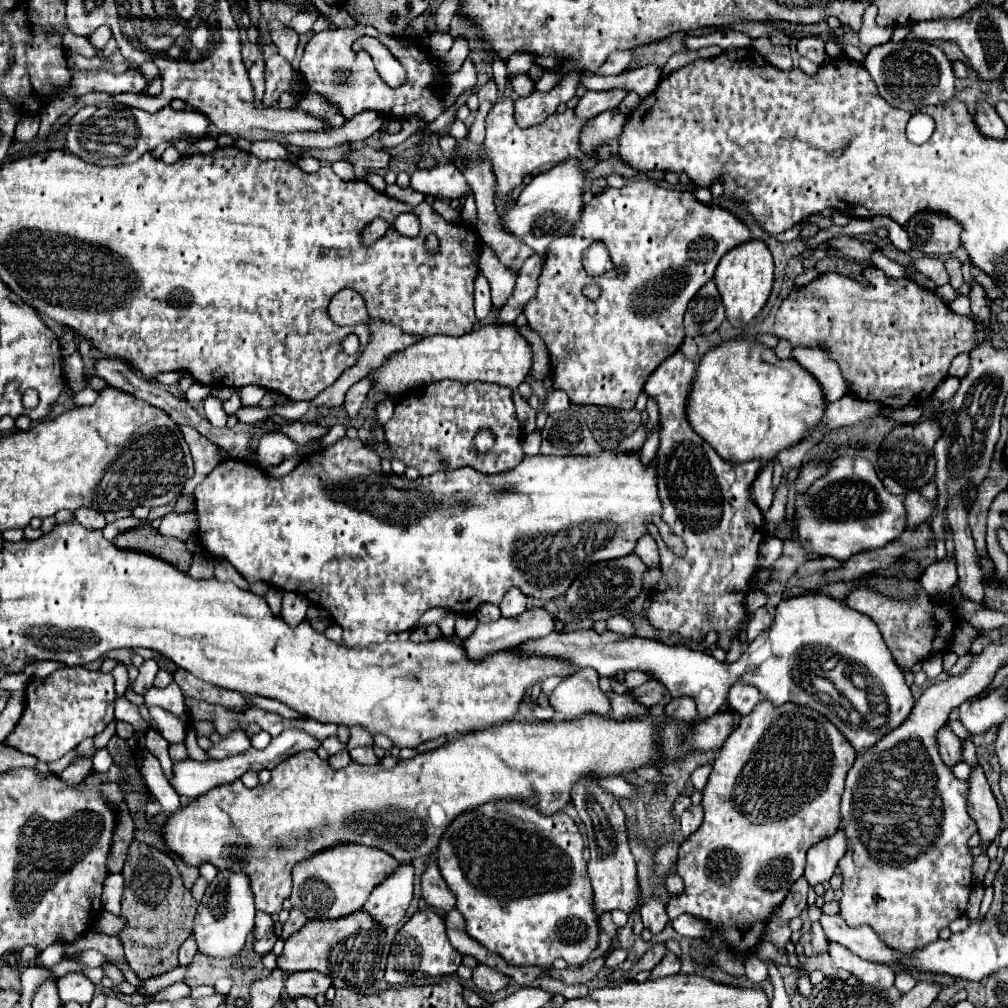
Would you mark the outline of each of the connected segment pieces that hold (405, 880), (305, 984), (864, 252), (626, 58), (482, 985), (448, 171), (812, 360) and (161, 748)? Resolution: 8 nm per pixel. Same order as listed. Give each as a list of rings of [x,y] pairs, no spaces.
[[[398,863],[392,875],[374,887],[370,899],[364,903],[364,911],[368,911],[382,927],[392,927],[402,921],[412,899],[414,867],[410,863]]]
[[[300,971],[300,973],[290,973],[284,989],[286,993],[296,999],[296,997],[316,997],[318,993],[326,993],[326,989],[332,985],[332,979],[328,975],[322,975],[318,971]]]
[[[836,237],[830,241],[830,245],[838,251],[842,251],[846,257],[856,259],[860,263],[866,263],[872,259],[876,245],[870,241],[860,241],[860,239],[852,239],[852,237]]]
[[[628,49],[628,51],[620,51],[620,53],[612,53],[606,63],[598,69],[596,75],[618,75],[622,71],[628,69],[628,65],[634,61],[634,51]]]
[[[478,965],[474,969],[474,975],[472,975],[472,981],[474,985],[484,991],[484,993],[496,993],[500,989],[504,989],[510,981],[508,975],[492,969],[492,967],[486,967],[486,965]]]
[[[452,163],[414,171],[410,185],[414,191],[440,199],[458,199],[460,195],[472,193],[464,175]]]
[[[796,347],[792,351],[792,357],[818,379],[828,403],[838,401],[840,397],[844,397],[848,393],[838,363],[834,359],[830,359],[824,349]]]
[[[150,729],[150,731],[146,733],[146,749],[158,757],[164,775],[166,775],[168,779],[172,779],[172,759],[168,757],[168,745],[170,745],[170,743],[168,743],[158,731]]]

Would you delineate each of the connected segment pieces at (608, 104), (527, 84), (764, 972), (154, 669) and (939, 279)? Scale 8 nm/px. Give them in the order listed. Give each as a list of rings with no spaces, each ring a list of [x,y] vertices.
[[[612,89],[612,91],[588,91],[576,105],[576,117],[588,121],[608,109],[616,109],[620,101],[626,97],[626,91]]]
[[[518,73],[518,75],[514,75],[514,77],[510,79],[510,83],[512,83],[514,91],[516,91],[520,97],[532,93],[532,89],[534,89],[534,83],[530,81],[530,77],[528,77],[526,73]]]
[[[750,955],[750,957],[746,959],[744,967],[746,967],[746,977],[748,977],[752,983],[756,983],[756,985],[762,983],[762,981],[768,977],[768,969],[766,969],[764,961],[760,961],[760,959],[754,957],[754,955]]]
[[[154,659],[144,661],[142,667],[140,667],[140,673],[138,673],[138,679],[134,681],[134,691],[140,693],[140,695],[146,693],[154,685],[154,677],[156,677],[158,671],[160,671],[160,667],[158,667],[158,663]]]
[[[936,257],[916,259],[916,261],[912,261],[912,265],[914,265],[916,271],[920,271],[920,273],[924,273],[928,279],[932,279],[938,287],[940,287],[940,285],[946,285],[946,283],[950,281],[950,277],[948,277],[948,273],[946,273],[946,269],[944,269],[944,263],[942,263],[940,259],[936,259]]]

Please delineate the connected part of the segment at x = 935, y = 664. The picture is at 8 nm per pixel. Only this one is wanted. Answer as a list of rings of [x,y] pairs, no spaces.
[[[940,653],[938,655],[932,655],[932,657],[924,659],[922,665],[924,665],[924,671],[926,671],[928,678],[936,678],[943,671],[942,655]]]

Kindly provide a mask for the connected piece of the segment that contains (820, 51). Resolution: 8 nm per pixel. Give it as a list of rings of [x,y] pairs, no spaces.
[[[804,37],[796,45],[798,53],[806,59],[810,59],[816,65],[822,65],[824,61],[824,41],[820,37]]]

